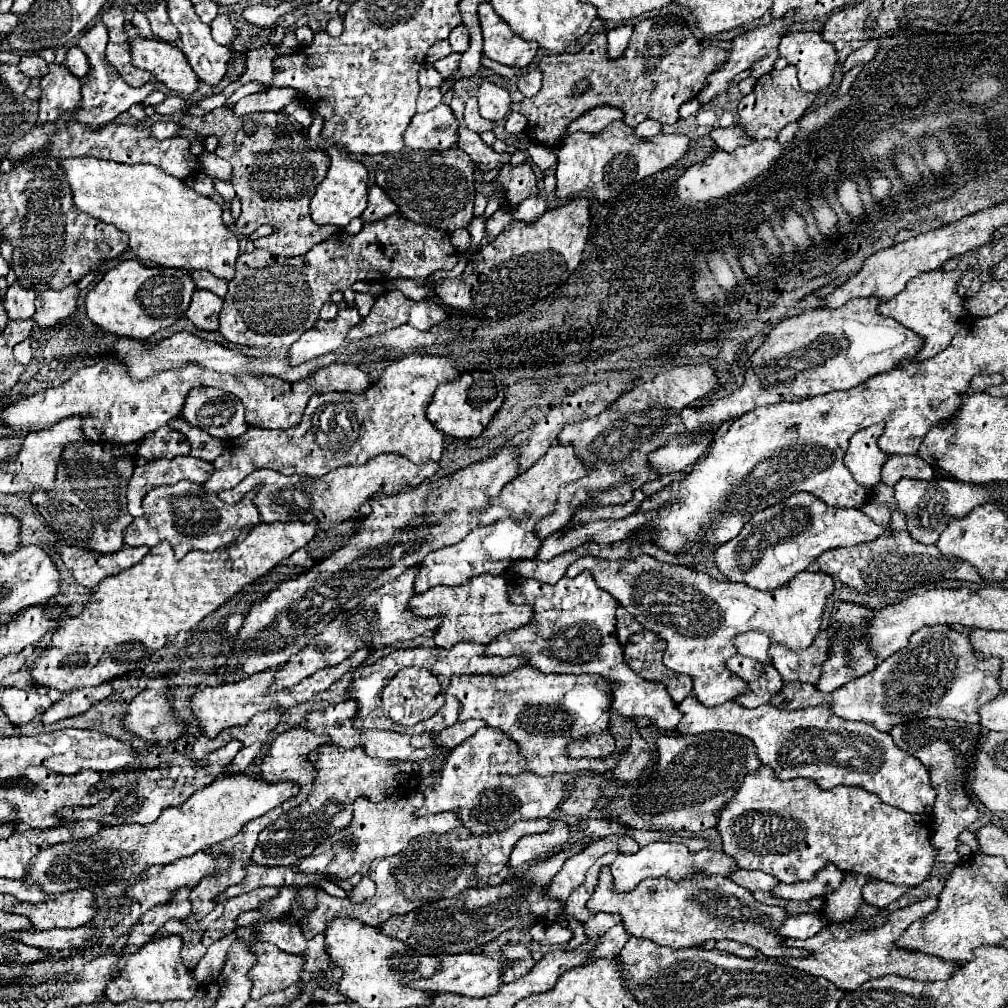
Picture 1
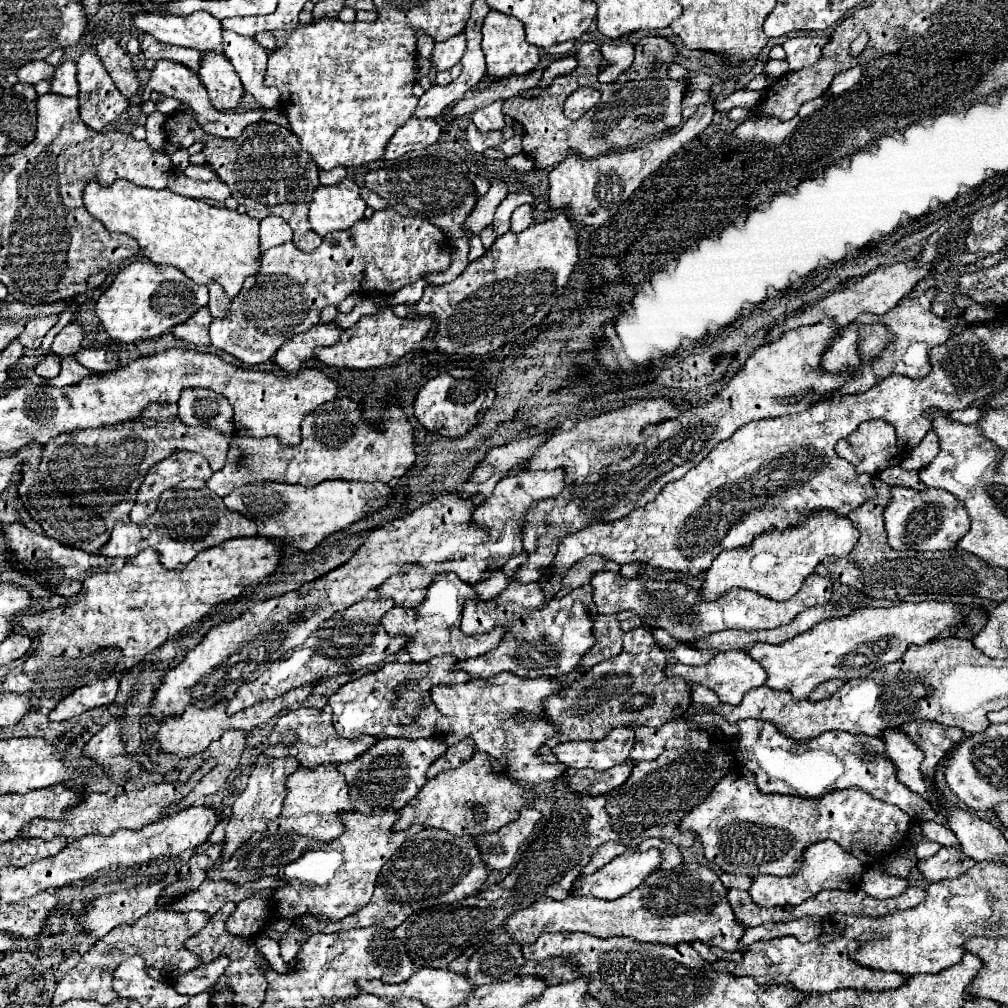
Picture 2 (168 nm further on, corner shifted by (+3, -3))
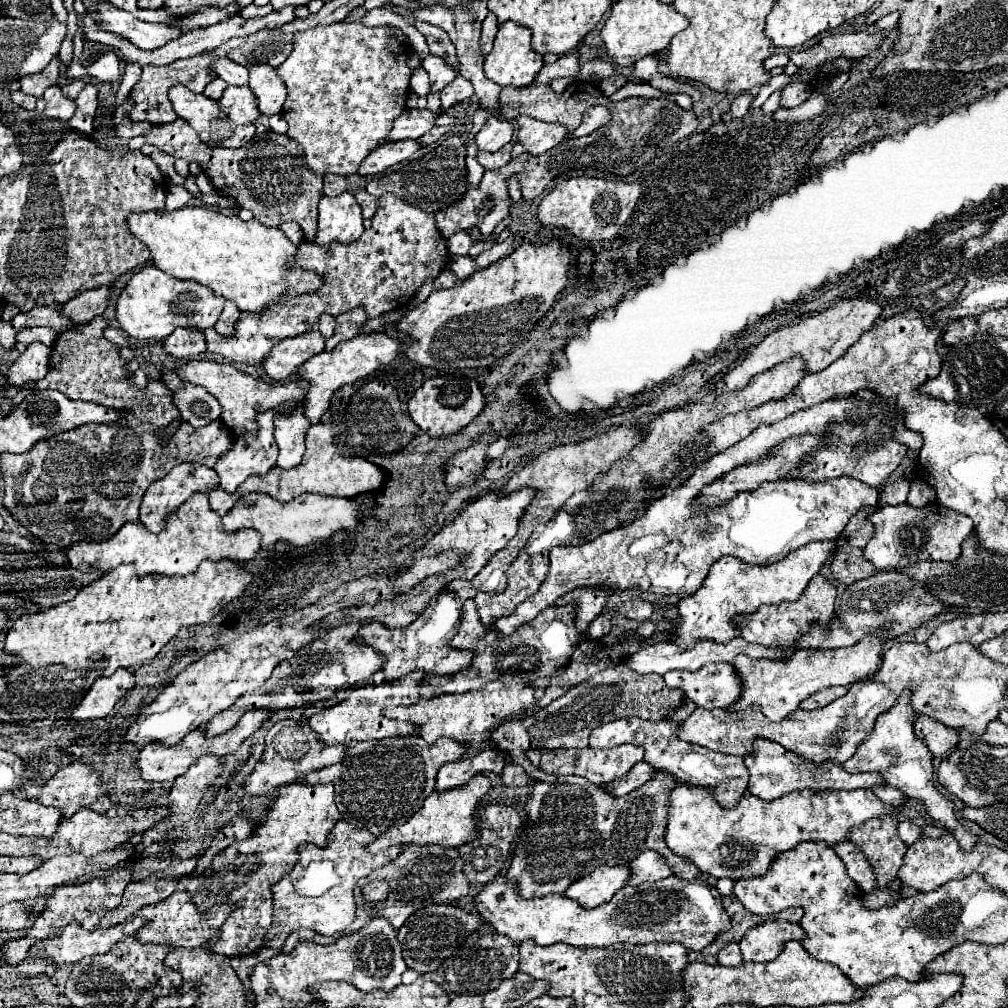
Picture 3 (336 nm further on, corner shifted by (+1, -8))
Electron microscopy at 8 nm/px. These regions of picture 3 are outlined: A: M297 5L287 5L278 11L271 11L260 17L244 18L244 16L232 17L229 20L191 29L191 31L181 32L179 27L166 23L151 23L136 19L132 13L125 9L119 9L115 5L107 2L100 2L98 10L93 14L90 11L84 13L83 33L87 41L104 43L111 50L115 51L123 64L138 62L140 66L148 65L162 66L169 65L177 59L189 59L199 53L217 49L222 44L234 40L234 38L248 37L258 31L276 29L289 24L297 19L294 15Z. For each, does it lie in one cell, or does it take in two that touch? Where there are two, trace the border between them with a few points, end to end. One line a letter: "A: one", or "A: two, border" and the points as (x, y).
A: two, border (94, 13), (95, 22), (102, 29), (119, 34), (144, 50), (174, 40), (182, 32)

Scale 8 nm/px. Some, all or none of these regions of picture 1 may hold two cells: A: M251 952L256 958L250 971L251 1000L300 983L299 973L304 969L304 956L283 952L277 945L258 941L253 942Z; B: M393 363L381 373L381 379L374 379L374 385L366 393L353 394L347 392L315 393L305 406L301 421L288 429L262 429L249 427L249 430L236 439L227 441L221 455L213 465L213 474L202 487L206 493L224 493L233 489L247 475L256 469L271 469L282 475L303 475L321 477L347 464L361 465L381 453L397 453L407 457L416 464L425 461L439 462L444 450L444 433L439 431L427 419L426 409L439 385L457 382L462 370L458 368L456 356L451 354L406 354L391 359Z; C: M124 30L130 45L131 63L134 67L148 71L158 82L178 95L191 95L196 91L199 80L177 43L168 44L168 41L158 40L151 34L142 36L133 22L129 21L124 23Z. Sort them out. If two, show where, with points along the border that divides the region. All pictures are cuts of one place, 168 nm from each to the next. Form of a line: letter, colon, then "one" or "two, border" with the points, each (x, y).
A: one
B: one
C: one

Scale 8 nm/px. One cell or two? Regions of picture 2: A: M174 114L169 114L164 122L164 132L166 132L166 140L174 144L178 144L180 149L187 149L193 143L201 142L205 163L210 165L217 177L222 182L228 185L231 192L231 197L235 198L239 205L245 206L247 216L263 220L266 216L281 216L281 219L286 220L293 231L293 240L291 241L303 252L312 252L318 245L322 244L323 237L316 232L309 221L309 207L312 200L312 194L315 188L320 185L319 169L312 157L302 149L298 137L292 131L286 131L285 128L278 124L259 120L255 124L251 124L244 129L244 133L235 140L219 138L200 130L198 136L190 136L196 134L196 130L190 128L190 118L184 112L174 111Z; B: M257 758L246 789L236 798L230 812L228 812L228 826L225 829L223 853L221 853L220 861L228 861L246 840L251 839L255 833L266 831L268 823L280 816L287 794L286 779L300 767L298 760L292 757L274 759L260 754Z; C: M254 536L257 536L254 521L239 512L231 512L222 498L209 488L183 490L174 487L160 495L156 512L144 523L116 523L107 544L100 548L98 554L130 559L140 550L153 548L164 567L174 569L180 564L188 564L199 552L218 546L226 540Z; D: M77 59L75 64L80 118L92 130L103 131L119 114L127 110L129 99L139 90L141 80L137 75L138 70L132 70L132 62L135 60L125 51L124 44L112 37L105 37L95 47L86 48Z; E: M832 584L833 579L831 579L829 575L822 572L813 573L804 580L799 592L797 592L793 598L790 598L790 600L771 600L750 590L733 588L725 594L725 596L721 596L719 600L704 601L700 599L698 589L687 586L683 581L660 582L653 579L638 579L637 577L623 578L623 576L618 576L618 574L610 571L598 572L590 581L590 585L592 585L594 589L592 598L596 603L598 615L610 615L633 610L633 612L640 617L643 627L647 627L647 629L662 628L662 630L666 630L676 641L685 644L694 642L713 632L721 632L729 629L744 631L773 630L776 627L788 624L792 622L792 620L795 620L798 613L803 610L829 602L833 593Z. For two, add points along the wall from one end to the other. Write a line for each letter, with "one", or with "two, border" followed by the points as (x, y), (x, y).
A: one
B: one
C: one
D: two, border (95, 47), (94, 51), (105, 71), (117, 89), (128, 99)
E: one

